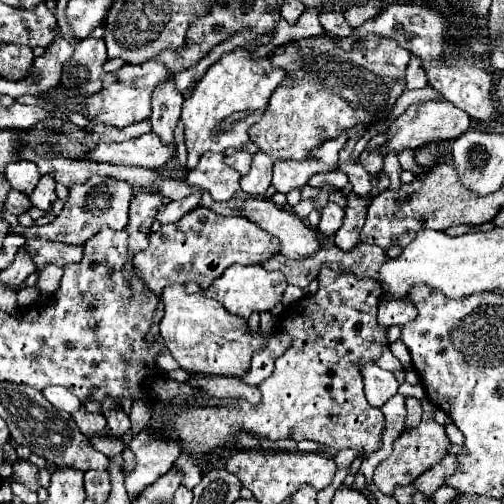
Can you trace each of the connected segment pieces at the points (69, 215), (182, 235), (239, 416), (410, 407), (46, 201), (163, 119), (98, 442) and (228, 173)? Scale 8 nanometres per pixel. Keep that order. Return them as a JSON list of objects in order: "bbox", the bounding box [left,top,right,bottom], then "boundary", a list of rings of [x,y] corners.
[{"bbox":[27,176,131,244],"boundary":[[[93,176],[85,184],[77,184],[69,188],[69,200],[65,202],[65,208],[61,214],[47,226],[41,228],[27,228],[27,238],[41,238],[41,240],[55,240],[63,244],[85,244],[101,226],[109,226],[113,230],[123,230],[127,226],[127,204],[131,202],[131,186],[125,182],[117,182],[115,178],[103,178]]]},{"bbox":[133,208,279,296],"boundary":[[[195,208],[173,224],[163,224],[159,232],[151,232],[149,248],[139,252],[133,260],[135,270],[153,294],[161,296],[169,284],[197,282],[203,290],[219,278],[231,264],[254,265],[263,263],[279,250],[279,240],[263,232],[247,218],[219,216],[209,208]]]},{"bbox":[167,268,387,456],"boundary":[[[323,268],[319,272],[319,292],[317,296],[305,296],[293,306],[287,306],[287,314],[283,312],[279,316],[281,330],[289,332],[293,338],[291,348],[275,360],[275,372],[259,384],[259,390],[263,394],[257,408],[251,404],[237,400],[231,406],[223,408],[199,408],[189,406],[181,408],[167,426],[173,428],[177,438],[183,442],[187,450],[191,450],[195,456],[201,456],[209,450],[215,450],[217,446],[225,446],[229,440],[235,438],[237,432],[249,432],[257,438],[269,438],[269,440],[281,440],[281,438],[293,438],[293,440],[315,440],[319,444],[343,450],[343,448],[357,448],[363,454],[375,452],[381,448],[381,434],[383,434],[383,412],[373,408],[363,394],[363,376],[361,366],[367,362],[375,362],[387,342],[387,328],[379,326],[377,322],[377,306],[381,298],[381,286],[370,278],[357,278],[352,273],[339,273],[329,268]]]},{"bbox":[405,398,423,428],"boundary":[[[405,398],[405,406],[407,406],[407,420],[405,420],[405,426],[407,428],[415,428],[417,424],[419,424],[419,420],[421,420],[421,414],[423,414],[423,410],[421,410],[421,400],[417,400],[417,398]]]},{"bbox":[29,174,55,212],"boundary":[[[45,174],[41,180],[39,180],[39,184],[37,184],[37,188],[33,190],[33,194],[29,196],[31,198],[31,202],[33,202],[33,206],[37,206],[37,208],[41,208],[43,212],[49,212],[51,210],[51,204],[55,202],[55,178],[53,176],[49,176],[49,174]]]},{"bbox":[149,78,185,144],"boundary":[[[167,78],[153,92],[149,120],[151,120],[153,132],[165,144],[173,142],[173,130],[175,130],[175,124],[177,124],[177,120],[181,116],[181,104],[183,104],[183,100],[185,100],[185,96],[175,88],[173,78]]]},{"bbox":[91,436,127,458],"boundary":[[[93,436],[93,438],[91,438],[91,444],[93,444],[93,448],[97,448],[99,452],[103,452],[103,454],[105,454],[105,456],[109,456],[109,458],[113,458],[113,456],[121,454],[121,452],[127,448],[123,440],[99,438],[99,436]]]},{"bbox":[185,152,239,202],"boundary":[[[205,152],[197,164],[197,168],[189,170],[185,182],[189,186],[199,186],[209,190],[211,198],[217,202],[231,200],[233,194],[239,190],[239,174],[233,168],[223,164],[225,154]]]}]

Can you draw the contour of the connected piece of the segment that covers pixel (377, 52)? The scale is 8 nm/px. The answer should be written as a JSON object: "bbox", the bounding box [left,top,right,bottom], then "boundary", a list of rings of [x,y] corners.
{"bbox":[249,34,409,162],"boundary":[[[375,34],[361,40],[351,52],[339,50],[339,46],[325,36],[313,36],[279,46],[279,50],[273,52],[271,60],[275,66],[281,66],[285,68],[285,72],[295,76],[295,84],[291,88],[279,86],[279,90],[271,94],[265,114],[249,130],[251,142],[255,142],[273,162],[305,160],[311,148],[338,137],[342,131],[355,128],[355,124],[371,124],[373,120],[387,118],[395,100],[405,90],[405,70],[409,58],[409,52],[403,52],[403,48],[399,48],[393,40]]]}

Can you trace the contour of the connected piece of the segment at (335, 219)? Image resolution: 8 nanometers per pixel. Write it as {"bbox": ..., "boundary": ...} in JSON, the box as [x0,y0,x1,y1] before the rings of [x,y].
{"bbox":[319,202,345,236],"boundary":[[[329,202],[325,208],[321,208],[321,222],[319,232],[325,236],[333,236],[343,224],[345,211],[335,202]]]}

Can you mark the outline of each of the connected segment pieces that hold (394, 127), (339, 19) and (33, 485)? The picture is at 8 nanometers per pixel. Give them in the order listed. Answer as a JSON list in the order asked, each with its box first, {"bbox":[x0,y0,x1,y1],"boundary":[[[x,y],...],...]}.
[{"bbox":[377,102,471,156],"boundary":[[[419,102],[419,104],[411,104],[397,120],[391,122],[389,130],[387,130],[387,142],[381,144],[377,150],[381,156],[387,156],[389,152],[403,152],[403,150],[417,150],[425,144],[431,142],[439,142],[439,140],[453,140],[459,138],[463,132],[467,132],[471,124],[471,118],[467,112],[459,110],[455,104],[451,102]]]},{"bbox":[319,8,351,36],"boundary":[[[321,8],[319,10],[319,22],[321,26],[325,28],[325,32],[329,32],[331,36],[349,36],[351,34],[351,26],[347,24],[347,20],[343,18],[343,12],[335,12],[335,10],[327,10],[327,8]]]},{"bbox":[11,460,39,492],"boundary":[[[17,460],[13,464],[13,476],[11,478],[15,482],[27,486],[31,492],[39,490],[39,470],[37,470],[37,466],[33,466],[27,460]]]}]

